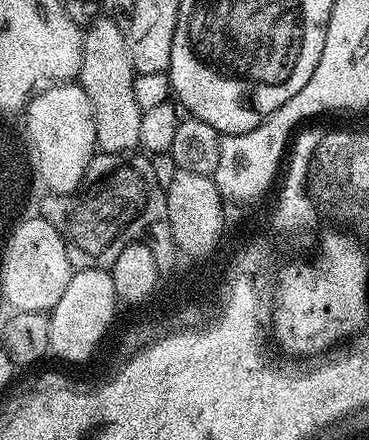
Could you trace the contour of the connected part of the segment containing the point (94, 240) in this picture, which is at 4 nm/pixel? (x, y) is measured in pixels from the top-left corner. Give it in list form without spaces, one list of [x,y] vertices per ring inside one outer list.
[[[97,151],[92,161],[86,166],[86,174],[82,182],[72,192],[49,194],[44,198],[43,220],[50,222],[54,230],[68,245],[68,261],[73,269],[103,268],[111,269],[114,258],[127,244],[133,243],[132,231],[143,220],[167,221],[168,198],[166,188],[159,184],[154,176],[154,169],[149,157],[135,152],[101,152]]]

